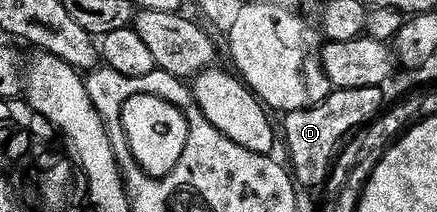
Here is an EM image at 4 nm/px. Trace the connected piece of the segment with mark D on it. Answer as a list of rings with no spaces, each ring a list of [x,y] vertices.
[[[356,86],[355,88],[336,88],[331,90],[318,104],[311,108],[301,108],[285,113],[281,117],[280,136],[286,139],[286,152],[290,155],[289,171],[297,183],[307,188],[317,189],[317,184],[326,180],[330,163],[342,144],[342,139],[353,128],[361,129],[383,111],[381,87]]]

